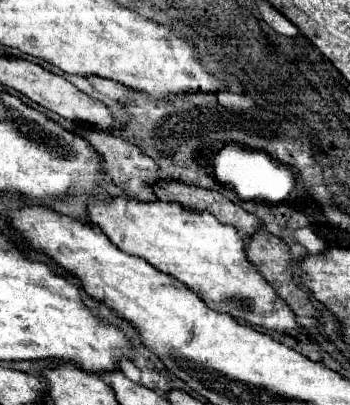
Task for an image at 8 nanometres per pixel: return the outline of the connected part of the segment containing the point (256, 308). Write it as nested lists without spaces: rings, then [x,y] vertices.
[[[92,198],[88,218],[108,236],[118,250],[140,256],[156,270],[174,276],[186,288],[196,292],[212,310],[244,320],[252,326],[264,326],[276,332],[300,330],[294,312],[284,300],[278,300],[274,288],[264,282],[258,270],[246,260],[244,238],[228,224],[218,222],[210,212],[184,208],[180,202],[134,200],[134,198]]]

